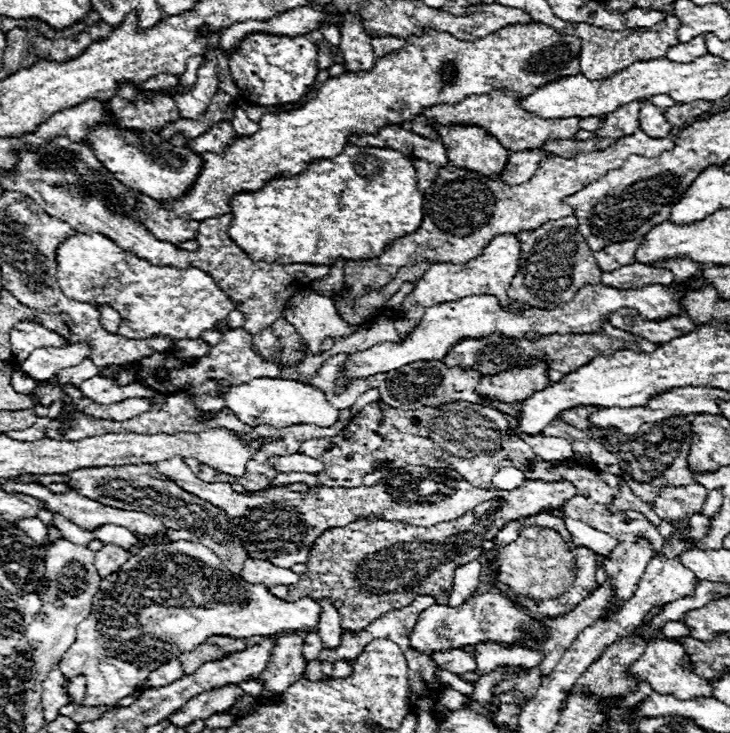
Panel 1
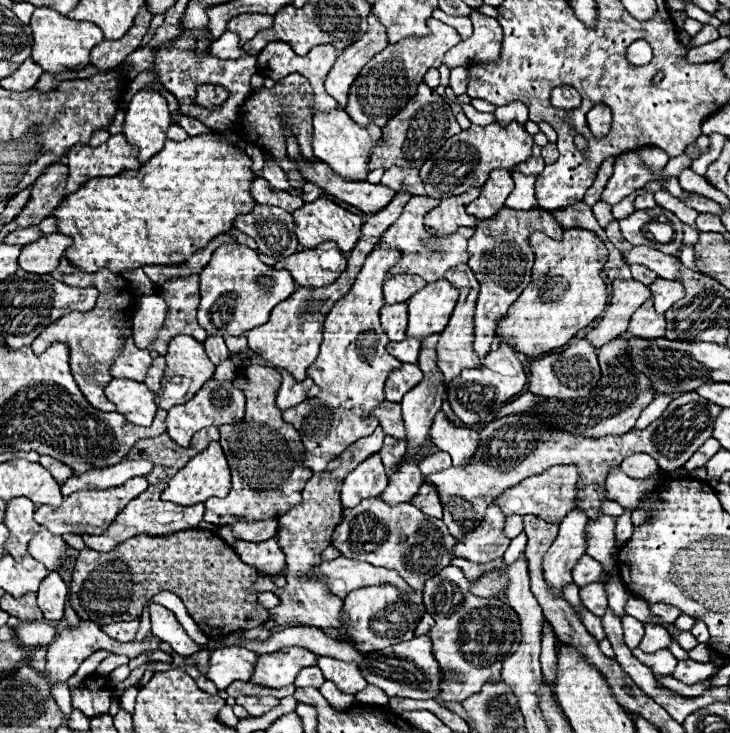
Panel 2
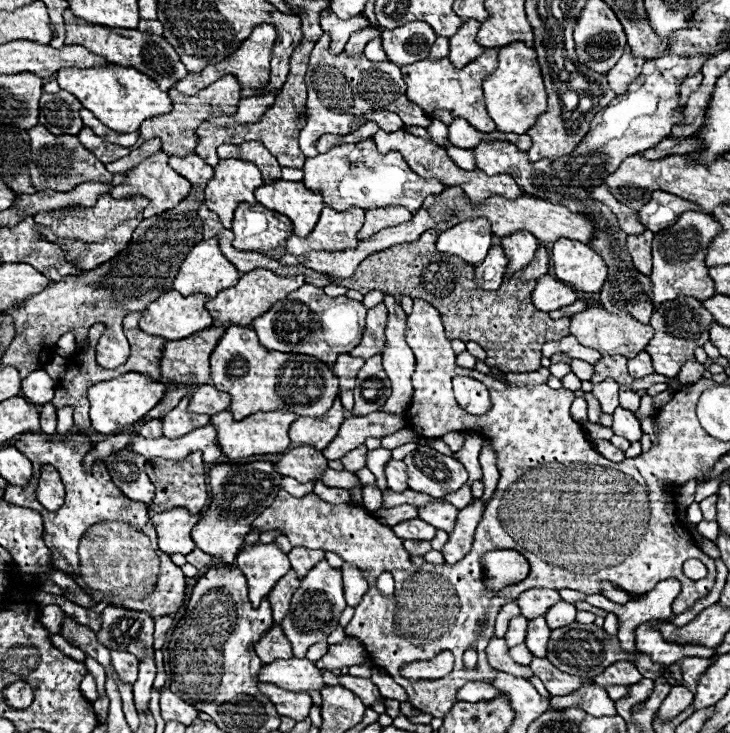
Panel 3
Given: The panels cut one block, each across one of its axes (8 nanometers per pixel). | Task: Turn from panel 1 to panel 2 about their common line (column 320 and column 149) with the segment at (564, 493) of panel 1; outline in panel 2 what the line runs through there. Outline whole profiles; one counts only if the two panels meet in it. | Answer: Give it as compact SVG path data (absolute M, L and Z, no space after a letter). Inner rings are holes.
M182 530L162 536L136 534L110 552L80 550L70 580L70 606L80 620L92 620L104 626L134 620L154 594L170 590L182 598L190 616L210 640L224 640L236 630L250 630L268 622L268 610L258 602L258 592L252 590L256 580L258 572L244 564L214 532Z

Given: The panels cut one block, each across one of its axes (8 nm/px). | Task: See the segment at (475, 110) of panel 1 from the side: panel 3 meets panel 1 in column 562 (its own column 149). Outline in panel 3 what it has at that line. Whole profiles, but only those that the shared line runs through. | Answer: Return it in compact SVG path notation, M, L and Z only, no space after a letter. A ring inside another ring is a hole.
M226 74L226 76L222 76L220 80L216 80L214 84L210 84L208 88L200 90L194 96L186 96L186 94L178 92L176 88L172 88L170 98L172 98L172 112L144 120L142 126L140 126L140 138L144 138L144 140L160 138L162 140L162 150L168 156L186 158L188 154L192 154L196 150L196 130L198 130L198 126L212 116L224 116L224 114L232 116L232 114L236 114L238 104L242 100L242 94L240 94L240 82L232 74Z

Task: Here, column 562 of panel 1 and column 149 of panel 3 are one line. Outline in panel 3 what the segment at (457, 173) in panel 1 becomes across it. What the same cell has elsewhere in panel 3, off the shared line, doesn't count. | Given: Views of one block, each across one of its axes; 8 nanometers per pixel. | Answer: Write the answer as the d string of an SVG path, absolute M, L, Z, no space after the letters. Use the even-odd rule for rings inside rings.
M156 152L154 156L146 158L136 168L132 168L128 172L128 178L124 178L124 182L120 186L114 186L110 190L110 194L114 198L128 198L128 196L146 196L146 198L150 198L150 204L144 210L144 218L150 218L154 214L162 214L166 210L174 208L176 204L180 204L188 196L190 188L192 188L192 184L184 176L176 174L176 170L170 168L168 156L164 152Z

